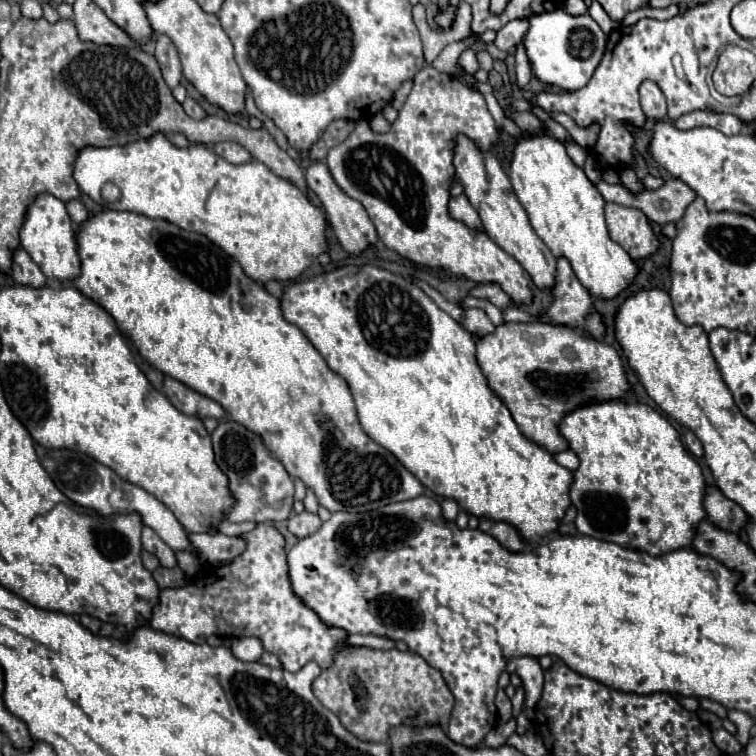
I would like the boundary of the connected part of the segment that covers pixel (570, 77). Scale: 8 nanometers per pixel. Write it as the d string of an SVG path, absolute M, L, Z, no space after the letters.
M561 9L529 17L529 29L523 37L525 53L537 79L565 91L579 91L589 83L603 57L605 43L607 35L589 15L571 17Z

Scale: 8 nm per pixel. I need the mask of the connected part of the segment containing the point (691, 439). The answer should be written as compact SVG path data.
M691 431L685 433L685 443L687 443L687 449L689 449L695 457L703 457L703 445L699 443L699 439L697 439Z

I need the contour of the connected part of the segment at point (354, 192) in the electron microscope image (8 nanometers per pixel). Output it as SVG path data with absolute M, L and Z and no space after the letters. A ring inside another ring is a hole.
M425 65L413 77L413 89L403 109L398 112L397 119L391 124L390 130L379 135L369 129L367 121L359 121L353 133L343 143L339 143L329 151L327 165L335 183L343 189L343 193L347 193L351 199L357 199L367 209L379 233L379 239L387 249L399 253L403 259L411 261L413 265L421 265L437 271L441 277L463 277L473 283L497 283L511 297L513 303L529 305L533 301L533 293L523 267L497 243L493 243L487 237L487 233L477 233L467 225L453 221L447 213L449 185L455 173L451 163L453 139L461 131L467 137L471 137L481 147L481 151L491 149L493 141L497 139L497 125L491 113L487 111L485 97L479 91L473 91L467 85L463 85L453 75L441 73L435 67Z

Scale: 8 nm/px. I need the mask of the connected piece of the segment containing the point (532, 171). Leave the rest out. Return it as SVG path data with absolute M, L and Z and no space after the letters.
M545 135L519 139L509 177L535 233L557 259L567 257L567 261L571 261L575 275L591 297L615 299L621 291L633 285L639 267L621 245L611 241L603 217L605 201L587 179L585 171L569 159L561 141Z

